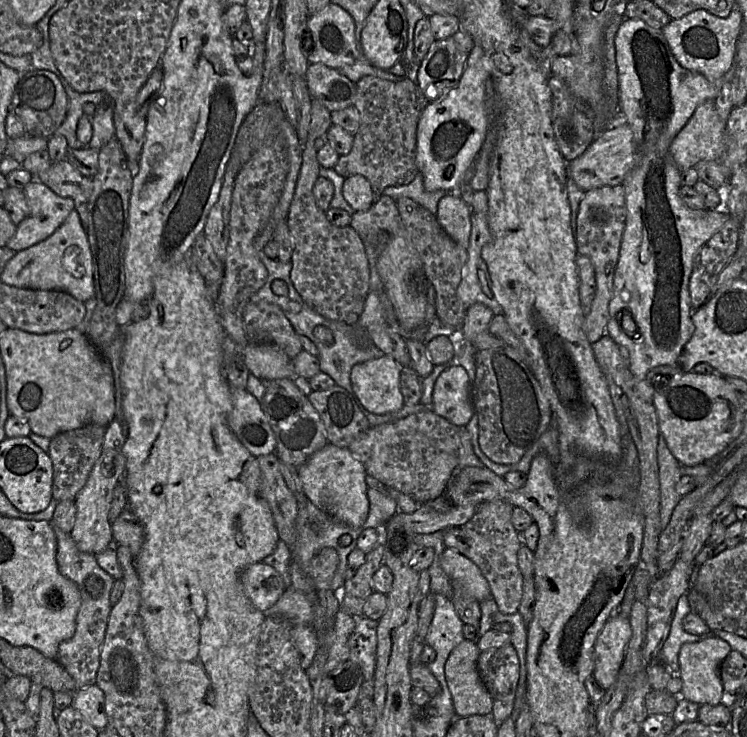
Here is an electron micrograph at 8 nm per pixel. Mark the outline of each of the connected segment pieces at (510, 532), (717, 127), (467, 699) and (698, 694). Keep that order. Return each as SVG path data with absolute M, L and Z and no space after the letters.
M506 501L484 502L461 526L468 543L468 550L464 555L478 566L488 581L492 597L502 614L517 612L523 595L523 576L517 557L522 541L521 533L515 530L511 522L513 508L514 506Z
M714 100L700 104L692 117L674 137L669 148L680 171L694 167L702 160L720 160L725 150L725 128L726 121L719 116Z
M464 639L445 663L446 682L457 717L492 714L493 700L477 669L479 653L474 640Z
M715 636L697 642L684 643L679 651L679 676L682 680L680 695L686 700L701 704L718 705L726 702L727 696L720 675L720 665L731 651L730 645Z

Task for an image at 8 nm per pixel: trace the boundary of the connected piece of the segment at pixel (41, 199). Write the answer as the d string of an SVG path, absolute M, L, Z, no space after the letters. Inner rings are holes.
M37 178L25 186L24 193L28 215L16 226L14 236L7 243L16 252L47 239L76 207L75 200L59 196Z

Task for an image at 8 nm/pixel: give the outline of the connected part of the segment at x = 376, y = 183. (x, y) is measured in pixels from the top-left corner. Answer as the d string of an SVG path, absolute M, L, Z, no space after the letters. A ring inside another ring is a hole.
M365 76L356 83L356 89L354 107L360 113L360 129L354 136L352 150L349 154L340 156L334 169L344 178L356 174L367 178L371 184L376 202L383 195L385 188L407 185L415 179L419 172L416 165L417 129L420 116L429 102L419 86L409 78L388 81L374 76Z

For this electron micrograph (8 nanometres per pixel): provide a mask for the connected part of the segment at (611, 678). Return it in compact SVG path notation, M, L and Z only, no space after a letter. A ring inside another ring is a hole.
M614 613L596 637L593 676L605 691L619 676L631 634L629 617Z

